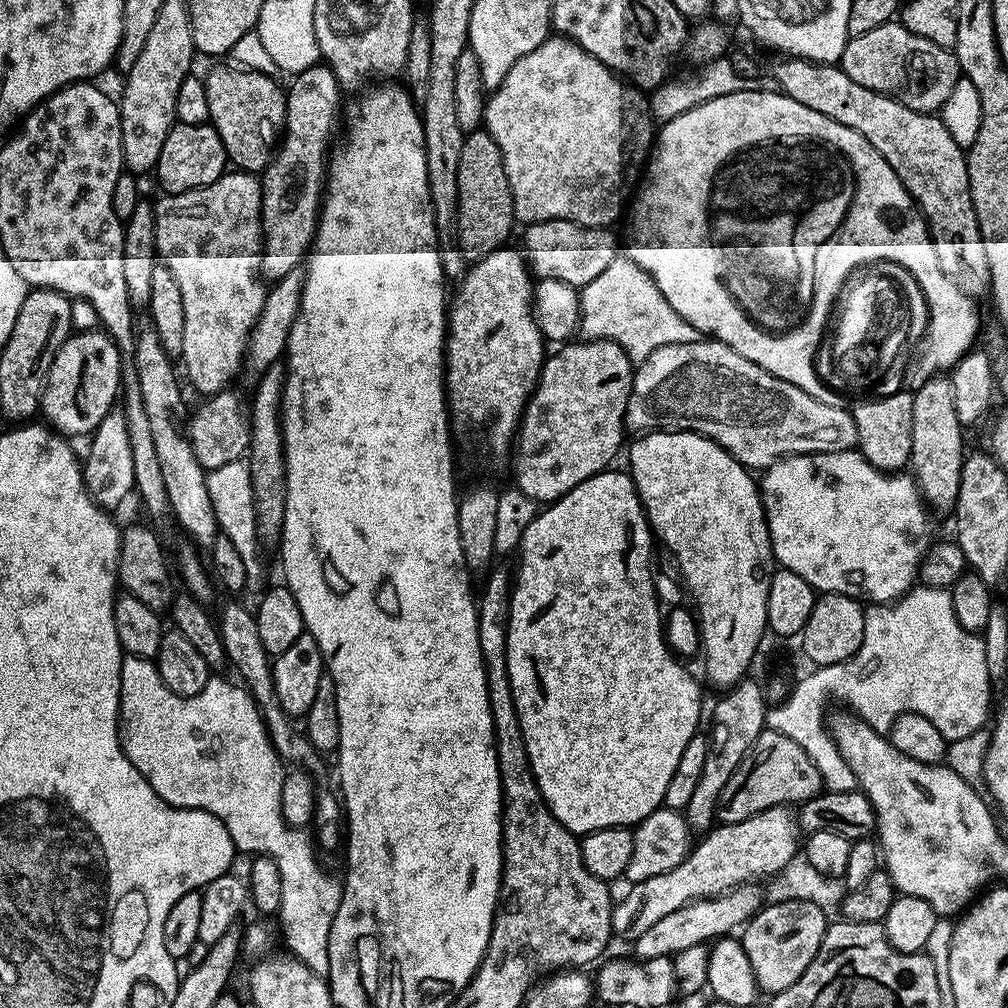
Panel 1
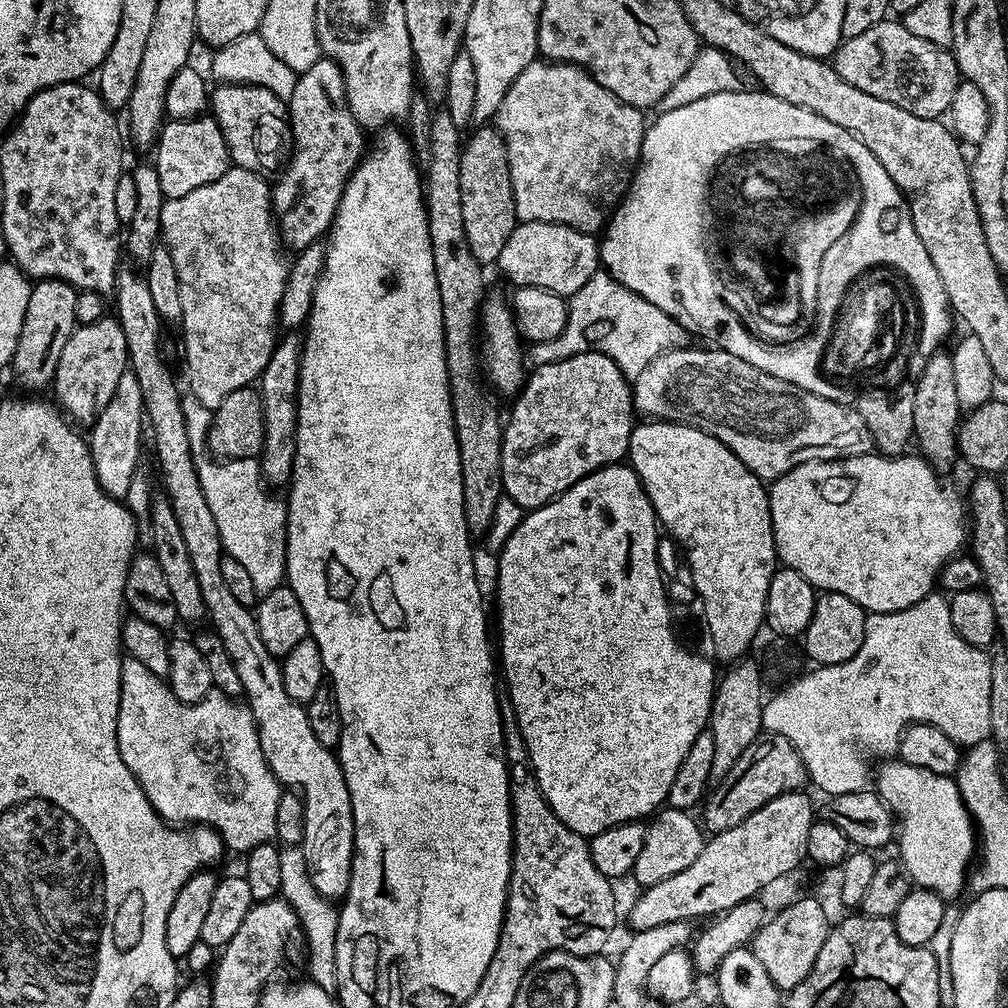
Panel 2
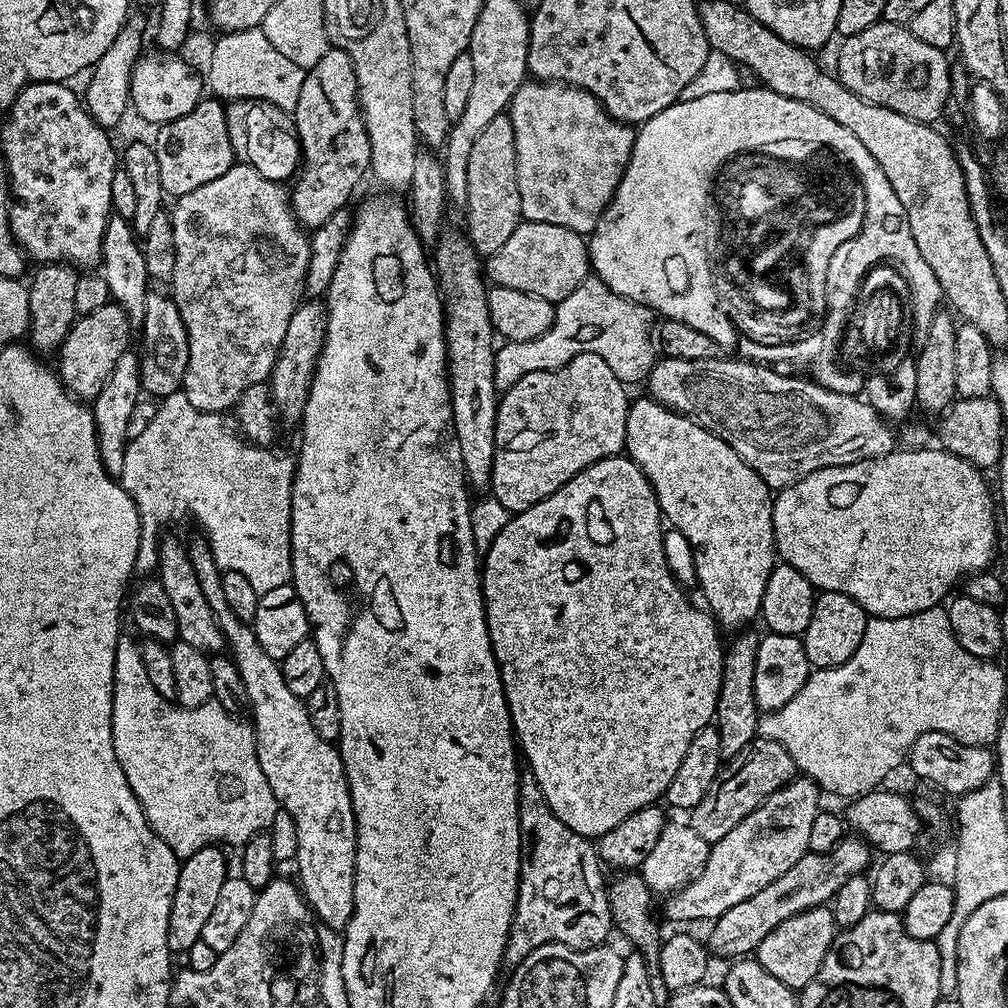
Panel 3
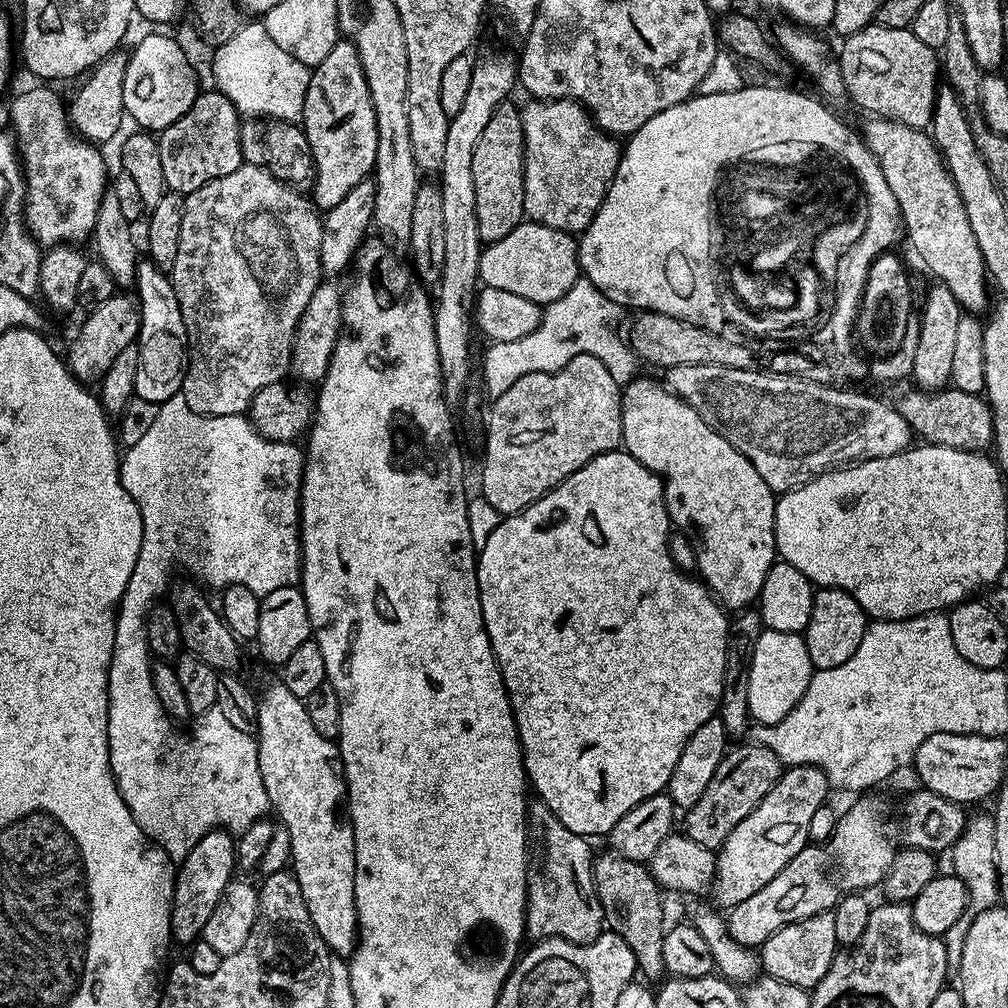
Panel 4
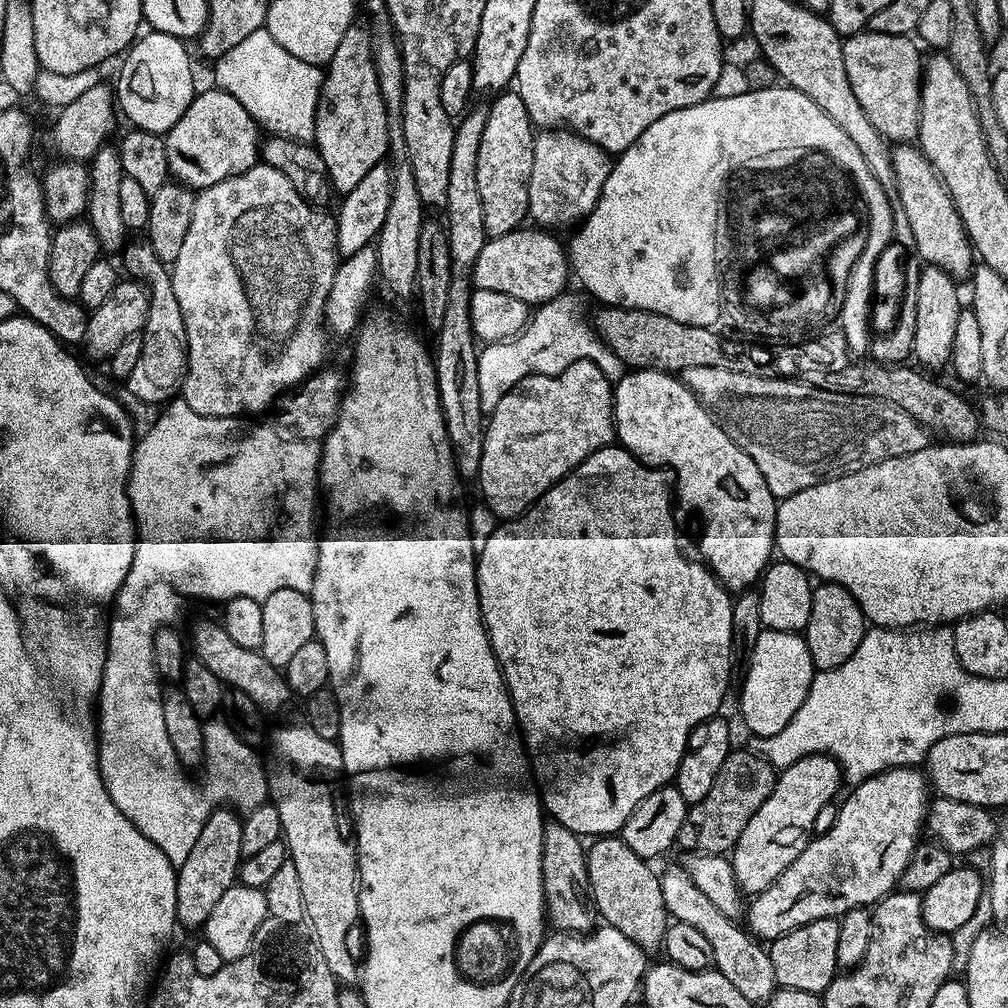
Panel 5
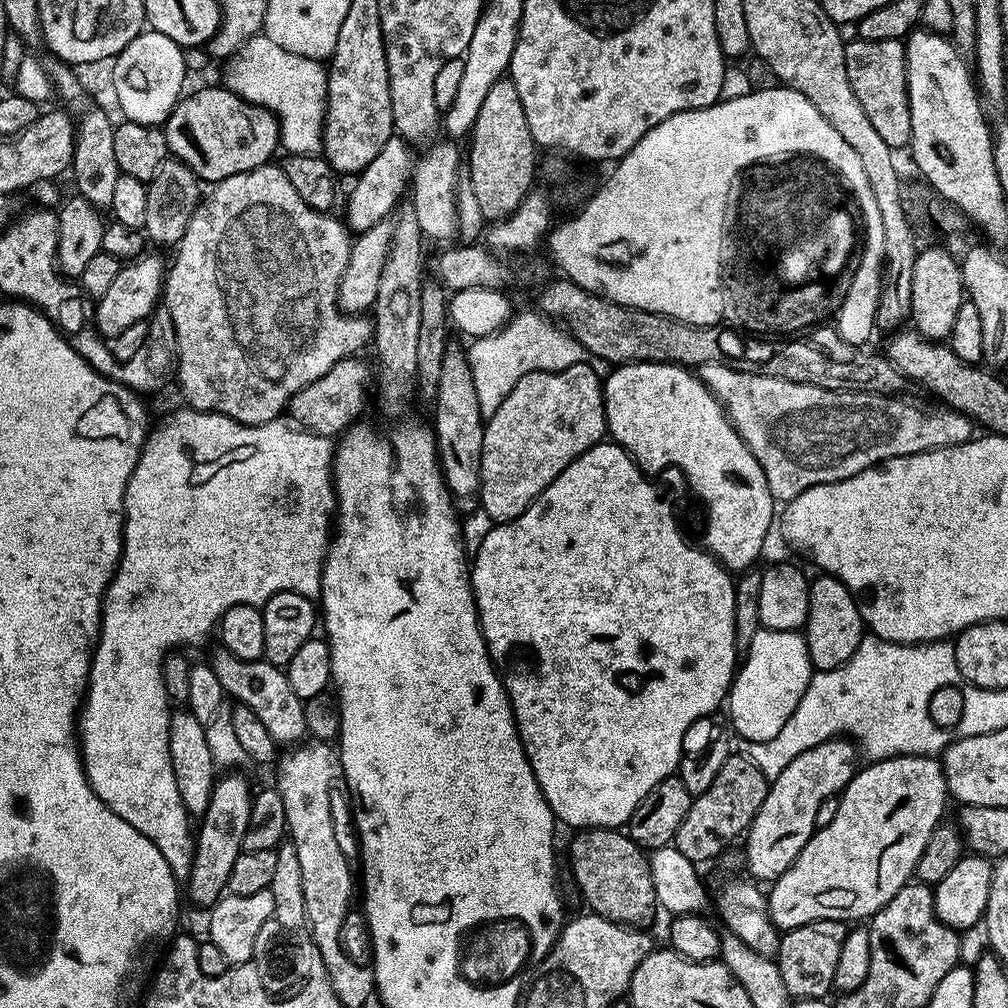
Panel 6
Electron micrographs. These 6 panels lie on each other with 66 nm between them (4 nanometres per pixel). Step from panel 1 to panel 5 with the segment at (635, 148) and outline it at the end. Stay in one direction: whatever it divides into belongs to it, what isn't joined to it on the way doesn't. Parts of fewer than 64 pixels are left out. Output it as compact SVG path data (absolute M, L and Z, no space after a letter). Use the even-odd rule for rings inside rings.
M566 128L537 131L534 135L534 166L530 166L528 216L536 219L535 223L544 230L557 230L556 228L564 228L567 224L579 225L594 210L613 163L613 157L609 153L604 152L594 142L582 138L577 132L569 132Z

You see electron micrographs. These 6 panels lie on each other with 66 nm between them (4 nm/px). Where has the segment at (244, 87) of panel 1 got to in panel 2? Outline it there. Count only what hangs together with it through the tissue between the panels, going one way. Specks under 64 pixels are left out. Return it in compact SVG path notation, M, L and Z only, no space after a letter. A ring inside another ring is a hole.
M224 82L210 96L210 112L226 138L228 159L237 168L261 174L275 173L285 163L292 126L288 123L288 105L270 90L257 84Z

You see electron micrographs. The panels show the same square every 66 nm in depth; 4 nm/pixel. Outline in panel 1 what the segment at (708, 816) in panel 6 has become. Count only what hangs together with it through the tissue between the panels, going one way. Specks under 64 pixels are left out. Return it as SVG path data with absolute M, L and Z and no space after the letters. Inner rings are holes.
M765 730L758 734L746 758L742 758L738 770L734 770L726 790L722 790L716 819L720 824L746 822L746 818L754 818L754 814L762 814L762 810L799 806L823 791L824 779L818 774L818 766L810 762L810 754L806 754L794 738Z

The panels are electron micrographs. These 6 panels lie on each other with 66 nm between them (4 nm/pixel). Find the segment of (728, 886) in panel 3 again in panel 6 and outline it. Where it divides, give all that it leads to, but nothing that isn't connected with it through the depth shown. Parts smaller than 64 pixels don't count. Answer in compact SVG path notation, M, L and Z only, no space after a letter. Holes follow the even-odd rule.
M851 739L827 740L818 746L810 746L810 750L798 754L798 758L794 758L782 774L771 777L766 798L752 819L743 841L742 855L749 877L760 882L771 882L792 865L794 858L798 858L802 846L810 842L817 829L816 819L822 802L843 792L856 775L856 752L858 756L857 745Z

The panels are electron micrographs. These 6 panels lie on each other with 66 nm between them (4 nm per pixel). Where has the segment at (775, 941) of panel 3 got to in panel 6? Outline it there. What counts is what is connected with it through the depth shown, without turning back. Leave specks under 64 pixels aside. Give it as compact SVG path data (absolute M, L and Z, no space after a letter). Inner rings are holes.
M815 920L806 926L787 929L780 937L780 949L775 961L786 982L786 990L793 998L814 1000L827 997L833 991L834 970L838 967L838 954L849 929L843 920Z

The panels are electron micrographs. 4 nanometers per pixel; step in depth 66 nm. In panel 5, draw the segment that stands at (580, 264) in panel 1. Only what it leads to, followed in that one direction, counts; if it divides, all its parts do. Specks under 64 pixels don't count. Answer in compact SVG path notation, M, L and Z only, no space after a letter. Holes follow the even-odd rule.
M521 226L510 234L489 238L472 264L470 279L473 285L482 290L498 290L498 294L510 294L510 298L518 298L529 306L546 304L563 295L570 281L567 249L553 237L553 233L533 229Z

